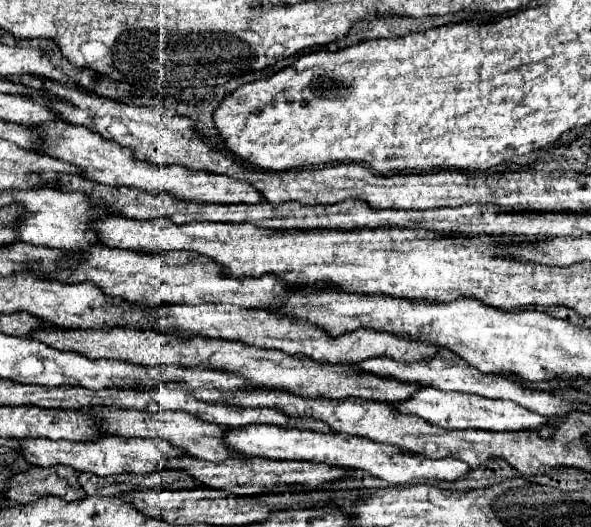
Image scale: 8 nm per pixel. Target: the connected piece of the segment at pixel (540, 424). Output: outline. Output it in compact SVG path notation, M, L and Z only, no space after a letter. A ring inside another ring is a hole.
M419 387L411 397L403 401L389 403L395 411L403 415L417 415L431 425L443 429L487 429L487 431L521 431L521 429L541 429L543 437L549 437L551 431L547 429L549 419L541 417L513 401L497 401L487 399L481 395L469 395L459 391L441 391L435 387Z

